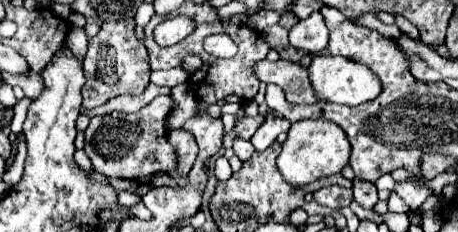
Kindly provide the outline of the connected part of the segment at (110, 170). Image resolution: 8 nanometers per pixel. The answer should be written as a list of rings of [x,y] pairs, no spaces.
[[[159,95],[137,113],[113,111],[103,117],[93,117],[89,127],[85,129],[85,153],[89,155],[95,171],[107,177],[121,177],[133,181],[141,175],[149,177],[175,169],[177,161],[173,157],[173,147],[169,145],[165,129],[165,119],[169,117],[171,109],[171,95]]]

